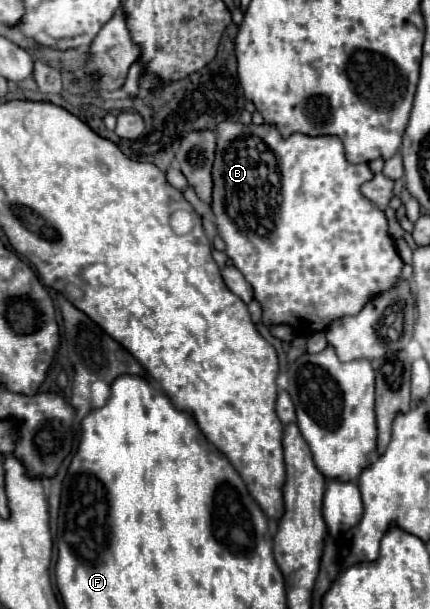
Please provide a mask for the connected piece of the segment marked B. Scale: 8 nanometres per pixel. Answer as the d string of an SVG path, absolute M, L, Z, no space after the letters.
M222 122L218 126L216 132L218 138L218 146L216 146L216 162L214 162L214 194L212 194L212 210L216 216L216 226L218 226L218 234L222 236L222 240L226 242L226 254L232 258L234 266L244 274L244 278L248 280L248 284L254 290L254 300L260 304L262 308L262 324L264 326L276 326L276 324L288 324L294 328L294 332L298 336L310 336L314 332L326 330L336 318L344 318L344 316L356 316L368 300L380 296L382 292L388 292L396 286L396 282L400 280L404 262L400 260L394 240L388 234L388 220L384 216L382 210L378 210L376 206L372 206L372 202L368 202L362 194L360 194L360 186L372 178L372 172L368 168L368 164L350 164L344 156L344 146L340 142L340 138L332 138L332 136L324 136L324 138L308 138L304 134L292 134L290 138L282 138L280 132L270 126L270 124L248 124L244 126L242 122Z

